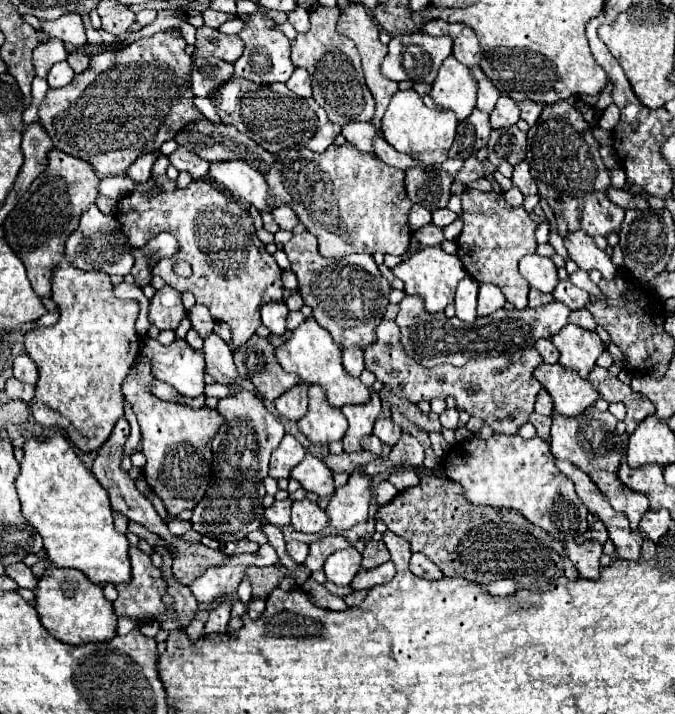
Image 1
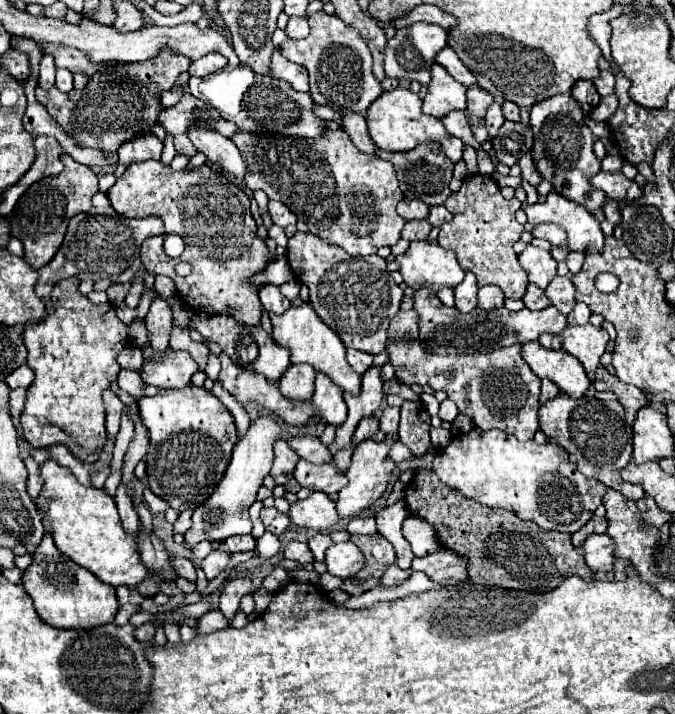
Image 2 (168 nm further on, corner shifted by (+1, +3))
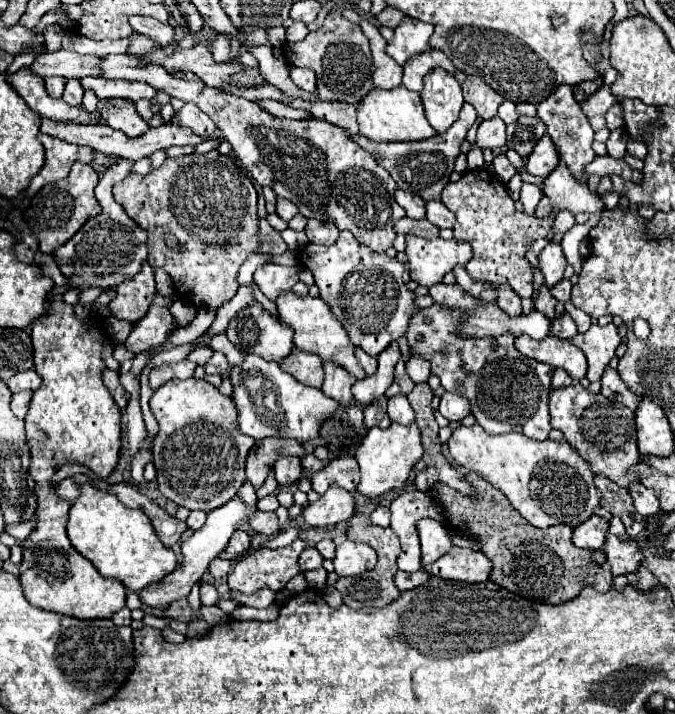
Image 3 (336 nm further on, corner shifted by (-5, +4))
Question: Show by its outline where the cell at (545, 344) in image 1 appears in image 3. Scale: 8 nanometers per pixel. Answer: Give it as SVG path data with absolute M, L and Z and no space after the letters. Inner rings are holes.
M568 312L556 316L550 324L550 334L552 336L558 336L558 338L566 338L566 340L572 340L576 336L576 324L574 320L568 316Z

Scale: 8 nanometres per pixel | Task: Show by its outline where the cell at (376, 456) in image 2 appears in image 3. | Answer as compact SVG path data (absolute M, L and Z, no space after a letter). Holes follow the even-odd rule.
M392 422L386 430L370 428L364 442L356 448L356 460L360 464L360 484L358 492L364 496L382 496L394 488L402 488L408 480L414 464L422 458L422 442L420 442L420 428L414 424L402 426Z

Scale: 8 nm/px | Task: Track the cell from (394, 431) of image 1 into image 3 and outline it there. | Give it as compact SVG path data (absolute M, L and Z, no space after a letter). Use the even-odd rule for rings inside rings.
M398 394L394 398L388 398L388 416L390 416L392 422L404 424L404 426L414 422L412 406L408 404L408 398L404 394Z

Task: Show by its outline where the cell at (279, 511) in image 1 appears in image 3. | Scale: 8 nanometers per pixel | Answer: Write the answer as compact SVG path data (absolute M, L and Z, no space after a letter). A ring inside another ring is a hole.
M252 512L248 518L248 524L264 536L276 536L278 534L278 516L276 512Z

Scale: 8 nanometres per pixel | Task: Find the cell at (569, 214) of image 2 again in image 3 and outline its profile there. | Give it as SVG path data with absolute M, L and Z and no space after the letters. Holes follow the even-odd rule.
M562 160L554 168L554 172L548 178L544 178L542 192L550 198L554 212L570 210L572 214L600 214L604 210L604 202L600 200L600 196L590 192L588 184L576 180Z

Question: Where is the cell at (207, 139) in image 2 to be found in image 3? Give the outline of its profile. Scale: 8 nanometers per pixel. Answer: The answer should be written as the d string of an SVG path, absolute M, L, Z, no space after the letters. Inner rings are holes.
M184 104L176 114L174 114L174 120L180 124L180 126L188 126L192 128L194 132L206 136L206 134L212 134L216 130L216 124L200 110L196 108L194 104Z

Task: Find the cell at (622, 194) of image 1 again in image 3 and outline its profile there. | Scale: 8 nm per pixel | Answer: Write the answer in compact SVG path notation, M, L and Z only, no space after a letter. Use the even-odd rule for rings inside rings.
M596 156L588 166L584 166L588 176L590 174L600 174L600 176L612 176L612 174L618 174L622 176L624 180L631 180L632 168L624 162L624 160L618 160L618 158L612 158L612 156Z

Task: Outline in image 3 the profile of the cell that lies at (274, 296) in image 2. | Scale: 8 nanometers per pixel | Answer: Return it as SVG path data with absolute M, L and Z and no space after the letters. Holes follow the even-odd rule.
M268 262L254 272L254 282L262 290L262 294L274 302L282 290L292 290L292 286L298 282L298 272L296 268Z

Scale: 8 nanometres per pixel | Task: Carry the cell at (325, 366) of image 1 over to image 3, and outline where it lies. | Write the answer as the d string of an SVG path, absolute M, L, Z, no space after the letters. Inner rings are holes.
M288 290L288 292L280 294L280 298L276 300L276 306L278 306L280 320L294 328L294 344L298 350L318 354L322 360L332 360L334 364L346 368L358 380L366 376L360 362L354 356L354 344L350 342L344 326L336 320L336 316L332 314L332 310L328 308L328 304L322 298L296 296L292 290Z

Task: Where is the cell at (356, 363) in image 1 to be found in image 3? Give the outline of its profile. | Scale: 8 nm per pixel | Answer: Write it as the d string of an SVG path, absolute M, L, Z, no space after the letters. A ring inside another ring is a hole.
M356 348L356 358L360 360L360 364L362 364L362 368L366 370L366 374L368 374L368 376L376 372L378 360L376 360L376 358L372 358L372 356L368 356L368 354L366 354L362 348Z

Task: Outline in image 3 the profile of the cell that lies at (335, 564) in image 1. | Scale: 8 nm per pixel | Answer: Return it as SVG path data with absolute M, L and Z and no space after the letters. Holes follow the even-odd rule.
M350 540L336 546L334 572L338 576L358 576L366 570L372 570L374 566L376 566L376 552L372 546Z

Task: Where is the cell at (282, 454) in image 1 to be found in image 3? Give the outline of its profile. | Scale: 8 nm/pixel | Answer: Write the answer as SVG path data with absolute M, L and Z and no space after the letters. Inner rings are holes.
M284 456L274 466L274 478L276 478L276 482L280 486L288 486L288 484L292 484L292 482L296 482L300 478L300 470L302 470L300 458Z

